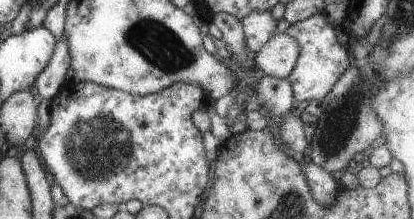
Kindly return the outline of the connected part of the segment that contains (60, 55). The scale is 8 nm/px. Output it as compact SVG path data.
M60 34L55 38L55 46L52 54L50 54L50 61L40 72L40 75L36 76L33 83L42 100L50 101L66 86L64 81L70 62L68 42L66 42L64 34Z

